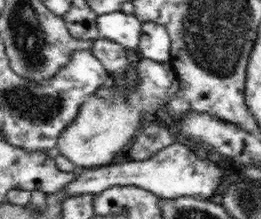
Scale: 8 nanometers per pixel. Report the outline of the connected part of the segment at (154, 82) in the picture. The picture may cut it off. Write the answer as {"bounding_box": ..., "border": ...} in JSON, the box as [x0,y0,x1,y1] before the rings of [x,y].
{"bounding_box":[56,57,181,170],"border":[[[139,57],[136,62],[139,83],[135,87],[125,91],[119,87],[100,87],[82,103],[76,119],[58,137],[56,147],[60,150],[60,155],[73,162],[78,170],[112,164],[112,158],[134,140],[143,116],[147,113],[154,115],[167,107],[178,92],[181,84],[170,60],[156,62]]]}

